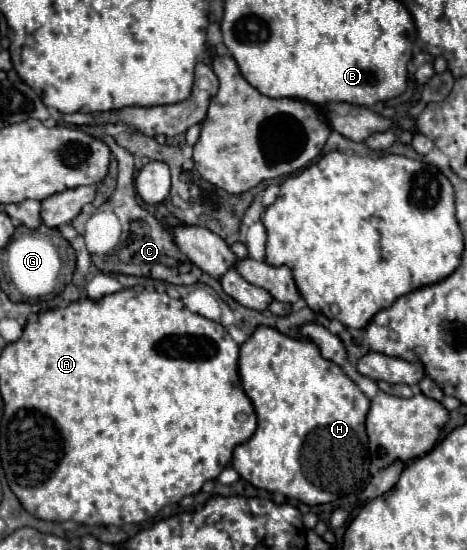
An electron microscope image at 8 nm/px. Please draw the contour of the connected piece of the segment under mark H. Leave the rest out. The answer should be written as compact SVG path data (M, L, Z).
M258 326L250 340L240 346L238 370L242 388L246 396L252 398L258 416L254 436L246 444L236 446L232 458L232 468L246 482L268 492L282 492L284 496L296 498L308 506L334 502L368 484L370 464L366 462L368 436L364 422L370 400L336 364L320 356L320 350L312 340L296 340L276 328Z

